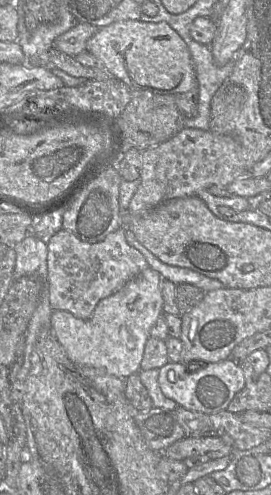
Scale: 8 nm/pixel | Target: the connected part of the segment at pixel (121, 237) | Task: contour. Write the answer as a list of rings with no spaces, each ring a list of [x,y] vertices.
[[[121,227],[95,244],[83,242],[65,229],[61,229],[51,237],[47,243],[47,278],[49,303],[53,311],[64,310],[79,319],[89,319],[100,300],[109,297],[150,267],[145,257],[128,244],[125,232],[126,229]]]

